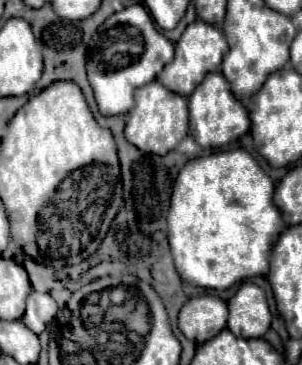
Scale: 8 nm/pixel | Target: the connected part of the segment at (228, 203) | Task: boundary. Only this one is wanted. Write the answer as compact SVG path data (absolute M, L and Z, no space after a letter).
M244 149L218 151L208 157L188 161L176 177L168 213L168 243L180 277L186 283L198 287L228 289L230 285L246 281L250 277L266 275L270 247L284 229L282 219L278 219L278 211L274 211L272 195L272 179Z

